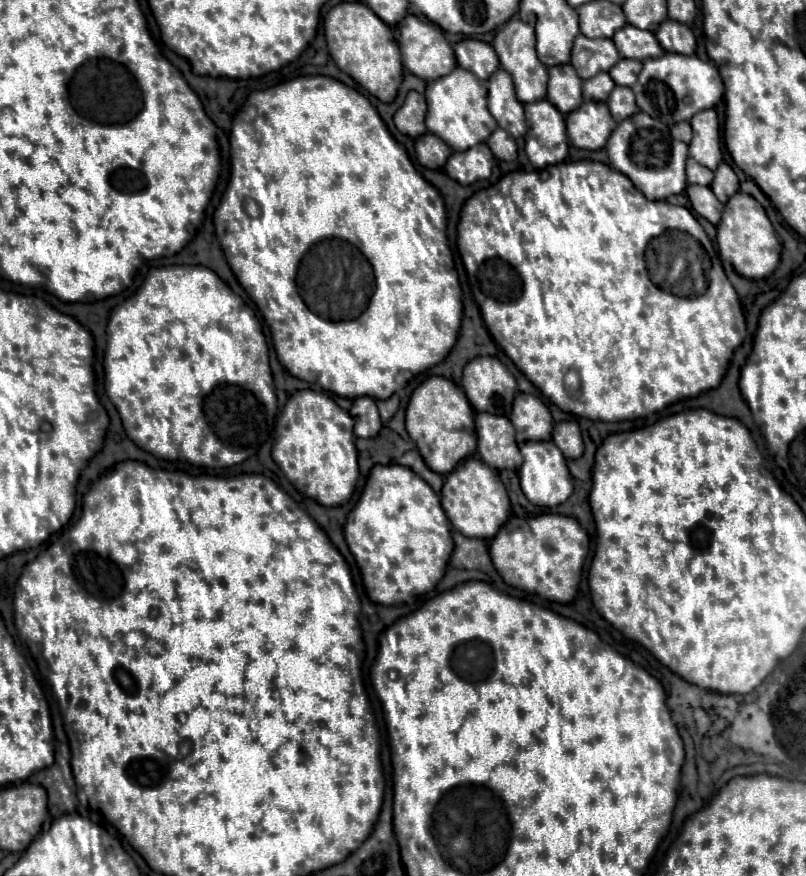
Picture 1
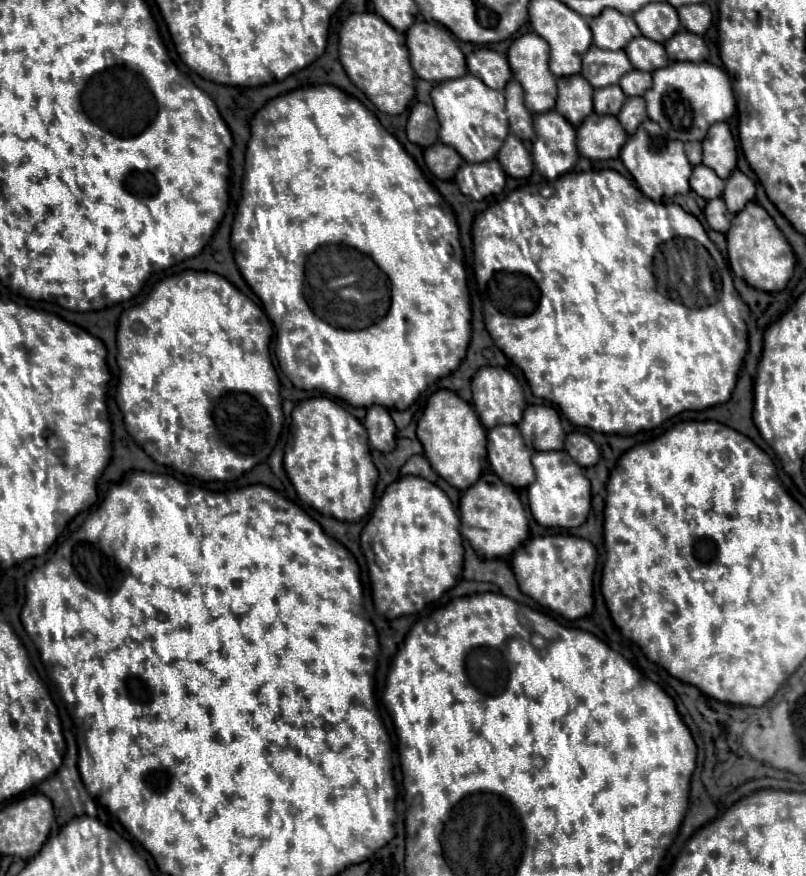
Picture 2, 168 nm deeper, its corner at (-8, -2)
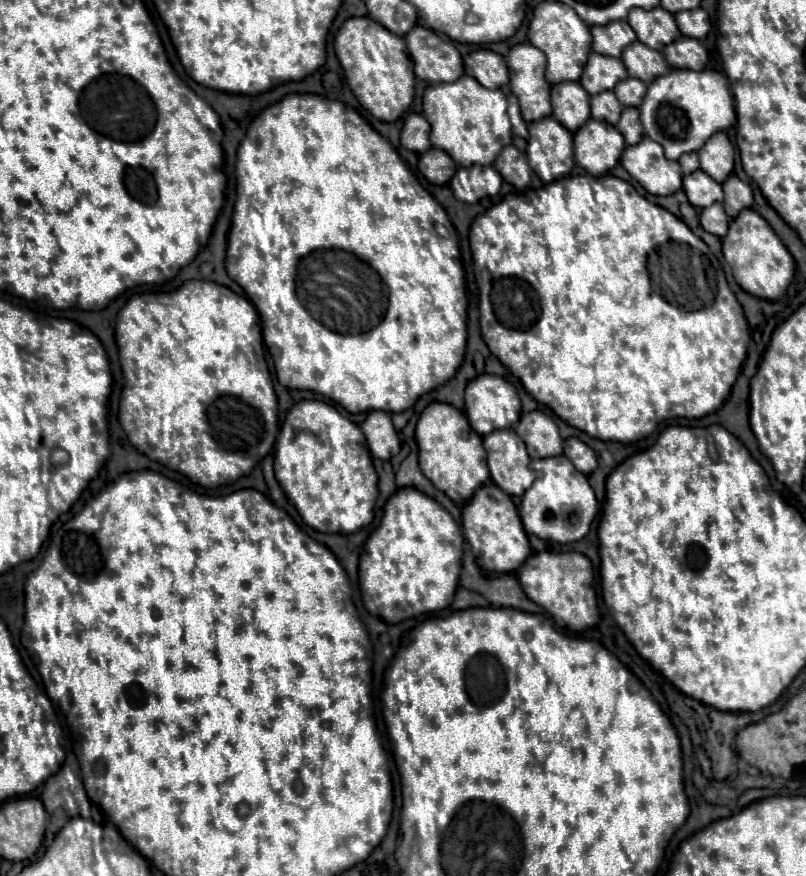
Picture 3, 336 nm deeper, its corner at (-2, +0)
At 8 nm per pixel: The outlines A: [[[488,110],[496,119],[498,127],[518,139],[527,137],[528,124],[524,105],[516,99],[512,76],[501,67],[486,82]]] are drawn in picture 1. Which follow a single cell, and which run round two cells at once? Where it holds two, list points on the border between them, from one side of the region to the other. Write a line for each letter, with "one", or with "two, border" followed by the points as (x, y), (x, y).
A: one

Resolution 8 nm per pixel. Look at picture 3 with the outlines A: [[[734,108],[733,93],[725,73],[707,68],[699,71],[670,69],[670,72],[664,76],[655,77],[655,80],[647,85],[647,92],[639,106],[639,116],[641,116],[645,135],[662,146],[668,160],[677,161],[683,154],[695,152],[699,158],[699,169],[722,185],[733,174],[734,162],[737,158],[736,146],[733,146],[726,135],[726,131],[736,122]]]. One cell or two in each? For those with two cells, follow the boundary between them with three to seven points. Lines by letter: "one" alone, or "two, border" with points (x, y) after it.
A: two, border (725, 132), (723, 130), (716, 131), (697, 152)

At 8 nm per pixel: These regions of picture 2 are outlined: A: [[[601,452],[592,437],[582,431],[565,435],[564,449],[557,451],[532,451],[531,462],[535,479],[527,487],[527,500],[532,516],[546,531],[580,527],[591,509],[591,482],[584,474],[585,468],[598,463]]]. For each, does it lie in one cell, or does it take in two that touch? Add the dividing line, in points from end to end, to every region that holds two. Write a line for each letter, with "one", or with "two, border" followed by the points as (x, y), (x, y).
A: two, border (563, 450), (573, 460), (584, 469)

